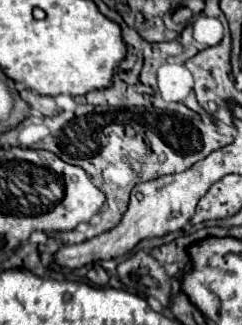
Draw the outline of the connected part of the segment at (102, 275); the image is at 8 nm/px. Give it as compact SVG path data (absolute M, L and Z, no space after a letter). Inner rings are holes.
M95 263L95 265L87 271L87 279L89 279L95 287L105 287L107 281L109 281L109 275L105 273L105 269L103 269L99 263Z

